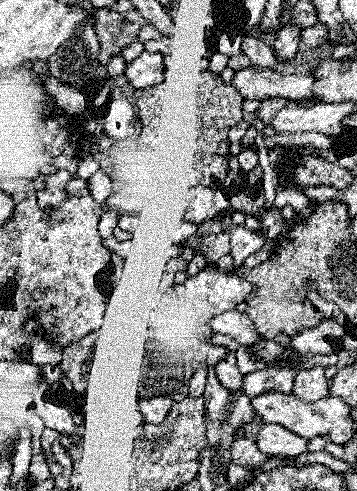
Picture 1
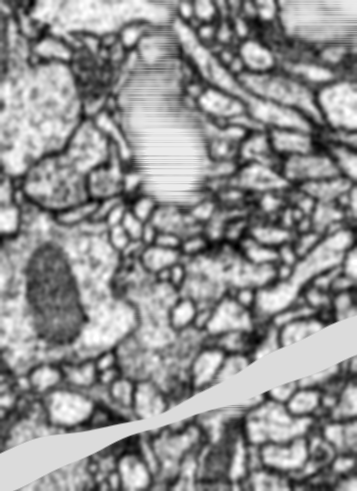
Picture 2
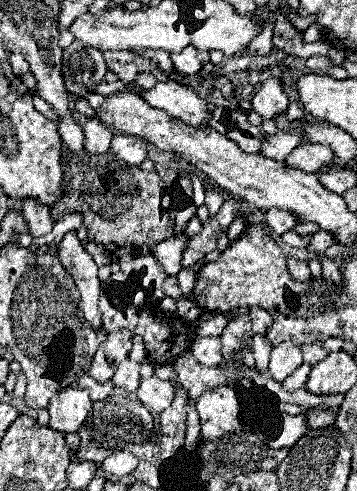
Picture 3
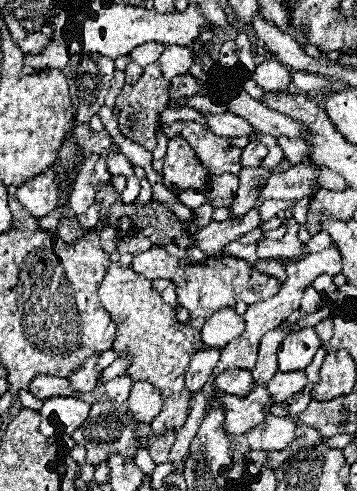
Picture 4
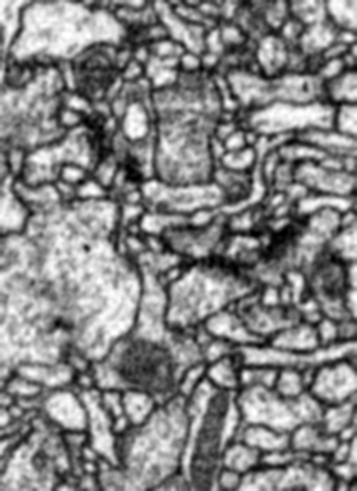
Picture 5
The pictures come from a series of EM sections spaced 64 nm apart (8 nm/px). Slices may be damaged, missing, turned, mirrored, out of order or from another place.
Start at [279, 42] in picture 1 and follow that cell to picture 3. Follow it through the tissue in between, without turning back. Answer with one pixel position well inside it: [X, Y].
[271, 101]

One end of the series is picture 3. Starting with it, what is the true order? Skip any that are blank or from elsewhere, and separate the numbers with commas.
3, 4, 2, 5, 1

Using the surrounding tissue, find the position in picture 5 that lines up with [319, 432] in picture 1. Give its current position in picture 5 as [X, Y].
[299, 430]

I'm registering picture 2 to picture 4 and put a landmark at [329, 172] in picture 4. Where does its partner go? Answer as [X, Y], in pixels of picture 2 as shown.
[314, 157]

